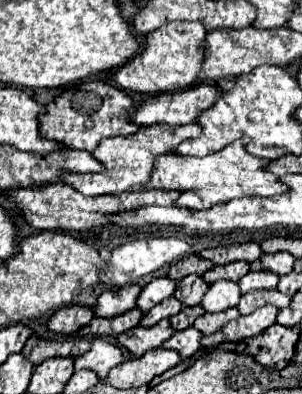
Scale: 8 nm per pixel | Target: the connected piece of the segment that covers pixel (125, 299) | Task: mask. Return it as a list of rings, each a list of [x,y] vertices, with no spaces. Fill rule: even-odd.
[[[125,285],[125,289],[101,293],[97,305],[93,307],[95,317],[117,317],[121,313],[127,313],[129,309],[135,307],[139,291],[141,291],[139,285]]]

